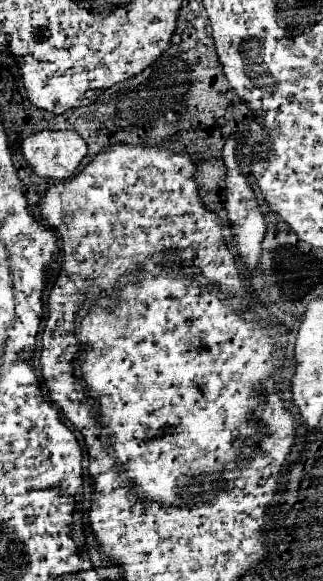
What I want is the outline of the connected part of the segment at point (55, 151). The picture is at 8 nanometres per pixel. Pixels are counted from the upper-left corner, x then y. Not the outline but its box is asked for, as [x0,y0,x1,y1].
[21,131,87,179]

